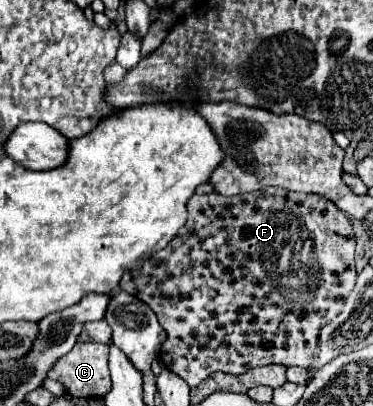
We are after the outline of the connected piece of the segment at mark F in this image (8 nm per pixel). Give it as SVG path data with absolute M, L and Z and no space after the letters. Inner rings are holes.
M269 187L261 189L255 193L245 193L245 195L235 195L235 197L223 197L219 193L211 195L193 195L189 199L189 221L185 223L185 229L173 237L173 241L161 249L159 253L153 253L149 261L141 269L135 269L133 273L125 273L121 279L121 289L127 293L133 293L135 297L141 297L155 313L157 319L161 321L161 327L167 331L167 341L159 353L159 359L163 367L169 371L177 373L181 379L185 379L191 387L197 387L203 383L209 375L221 371L221 373L231 373L231 375L241 375L253 367L263 367L263 365L297 365L309 369L309 361L313 359L313 353L317 351L317 333L321 325L325 325L329 319L337 317L341 313L345 297L353 291L355 285L355 231L345 213L333 205L323 195L315 193L289 193L281 187Z

